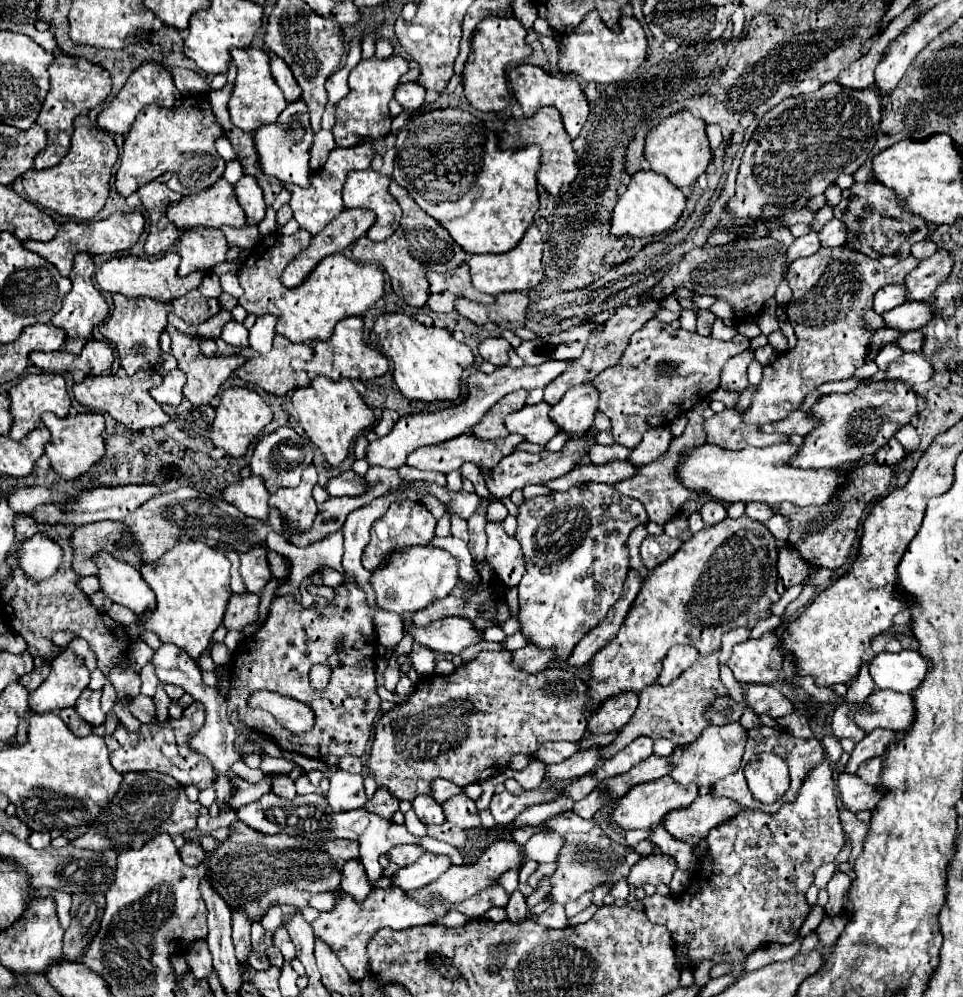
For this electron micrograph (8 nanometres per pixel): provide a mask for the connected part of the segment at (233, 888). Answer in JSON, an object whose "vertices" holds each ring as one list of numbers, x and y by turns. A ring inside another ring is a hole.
{"vertices":[[236,820,230,826,230,836,210,852,204,864,212,888,216,888,226,904,230,908,244,908,248,918,258,922,274,904,304,908,310,896,338,888,342,866,348,858,358,858,358,848,352,840,308,840,288,834,270,836]]}

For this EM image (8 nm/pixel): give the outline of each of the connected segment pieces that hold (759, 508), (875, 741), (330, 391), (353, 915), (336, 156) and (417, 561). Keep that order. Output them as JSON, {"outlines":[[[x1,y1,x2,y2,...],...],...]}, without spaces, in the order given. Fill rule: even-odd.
{"outlines":[[[748,504,744,514,746,514,748,518,756,520,756,522,766,522,766,520,774,514,774,510,772,510,768,504,766,504,766,506,762,506,762,504]],[[878,728,878,730,870,732,870,734,866,734,864,740,858,742,854,752,850,754,850,760,848,760,846,768,844,768,844,772,854,774,862,762,866,762,866,760,870,760,874,756,882,756,892,740,896,740,896,734,892,730,884,730,884,728]],[[316,376,308,386,294,390,292,404,306,436,322,450,330,466,342,464,354,438,374,424,374,412,368,408,348,378,334,382,330,378]],[[390,886,386,890,380,890,380,888,372,890,362,902,356,902,350,894,344,894,336,900,332,910,320,912,310,926,314,930,314,936,324,940,332,948,332,952,340,958,342,966,350,972,350,976,356,976,356,980,362,980,368,974,366,944,380,928,406,930,412,926,430,924,434,918,446,912,448,910,444,908,444,904,440,904,440,900,434,900,430,908,420,908,420,904,412,904,412,900,408,900,408,892]],[[358,144,352,148,336,148,330,152,328,162,324,164,324,168,316,170,310,176,310,186,308,188,300,188,296,184,284,184,284,188,290,192,290,206,294,212,294,220,300,224,300,228,308,230,312,236,318,234,332,218,336,218,340,214,340,210,344,210,342,204,342,184,346,182,348,172,352,170,366,170,370,166,374,158,374,150,372,144]],[[430,544,416,546,416,548,402,548,400,552,392,552,380,568,376,568,370,576,372,590,376,594,376,604,386,612,396,614,412,614,432,600,446,598,458,582,458,566,456,560,440,548]]]}

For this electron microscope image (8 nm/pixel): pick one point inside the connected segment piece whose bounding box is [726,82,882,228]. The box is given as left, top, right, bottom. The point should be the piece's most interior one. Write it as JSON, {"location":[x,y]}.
{"location":[801,146]}

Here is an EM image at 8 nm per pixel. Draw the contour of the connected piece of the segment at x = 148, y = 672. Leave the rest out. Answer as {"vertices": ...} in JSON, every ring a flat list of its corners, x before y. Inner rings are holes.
{"vertices":[[146,664,146,666,142,668,142,672,140,672,140,680,142,680,140,694,144,694,144,696,154,696,156,686,158,686,158,680,156,680,156,674,154,674,152,664]]}

